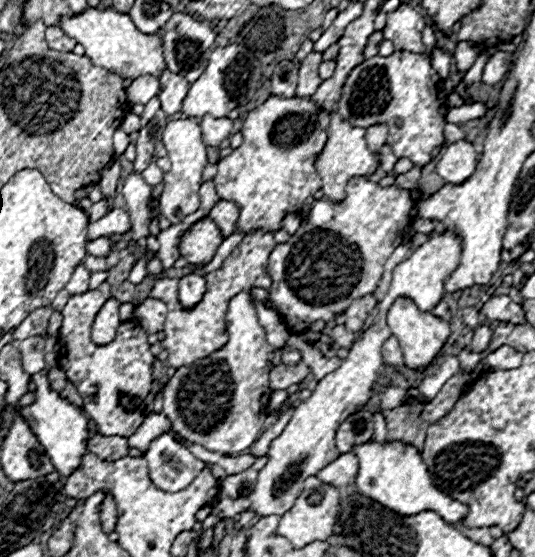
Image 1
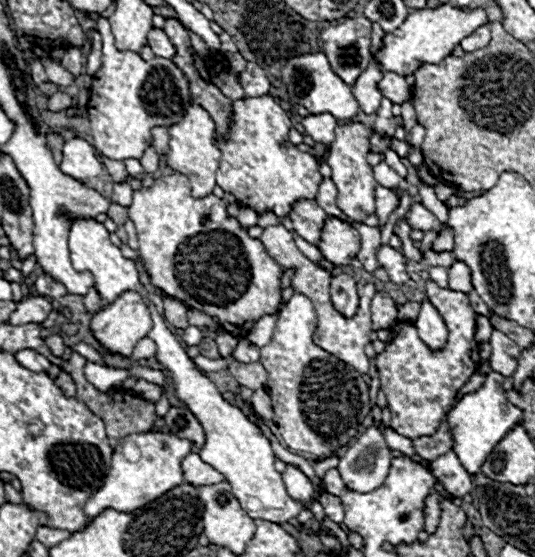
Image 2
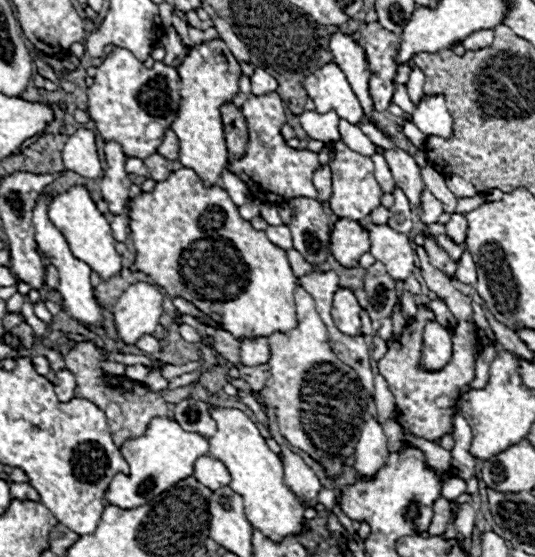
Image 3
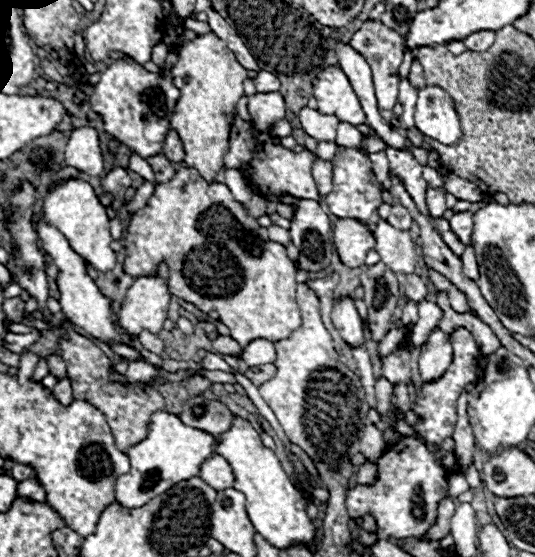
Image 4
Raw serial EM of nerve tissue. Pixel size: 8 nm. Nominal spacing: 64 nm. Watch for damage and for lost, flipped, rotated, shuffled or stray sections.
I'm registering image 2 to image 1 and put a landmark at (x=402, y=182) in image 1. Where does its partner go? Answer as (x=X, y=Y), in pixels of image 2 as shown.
(x=132, y=182)

